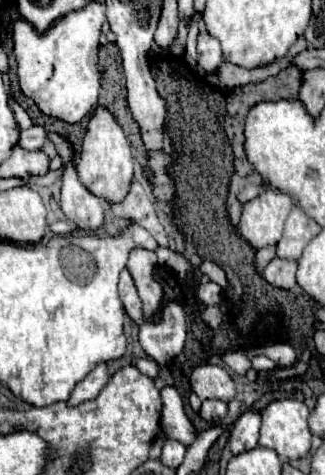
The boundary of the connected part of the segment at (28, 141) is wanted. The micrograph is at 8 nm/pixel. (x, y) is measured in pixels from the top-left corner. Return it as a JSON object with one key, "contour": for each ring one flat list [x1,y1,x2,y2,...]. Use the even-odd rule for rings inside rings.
{"contour":[[33,125,27,131,21,131,21,137,19,137,19,145,23,149,31,149,31,151,41,149,47,141,49,141,49,131,43,127,37,127,37,125]]}

